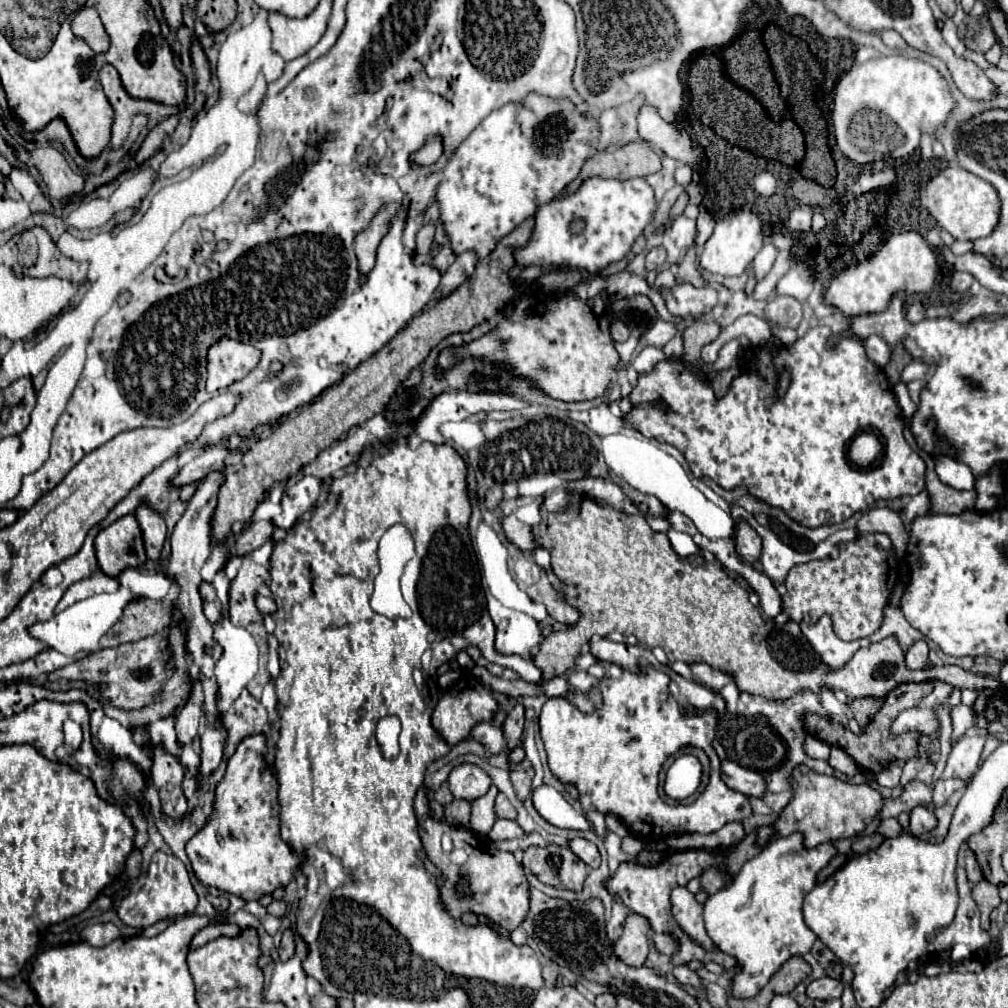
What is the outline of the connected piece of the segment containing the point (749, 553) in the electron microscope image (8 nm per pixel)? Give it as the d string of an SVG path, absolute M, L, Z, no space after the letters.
M739 522L735 528L735 542L737 542L737 552L749 562L757 562L759 554L761 554L761 538L757 536L757 532L747 524L747 522Z

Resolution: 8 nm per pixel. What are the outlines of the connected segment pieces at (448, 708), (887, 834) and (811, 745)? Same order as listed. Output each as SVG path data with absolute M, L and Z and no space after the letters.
M453 690L441 696L431 722L443 740L459 742L477 723L492 722L495 710L497 702L487 690Z
M885 818L885 820L881 820L877 832L879 832L883 838L893 838L893 836L897 836L897 834L901 832L901 826L899 826L897 818Z
M811 734L805 736L803 750L805 750L805 754L811 756L811 758L821 758L821 760L827 760L827 758L829 758L829 746L827 746L823 740L819 740L819 738L811 736Z

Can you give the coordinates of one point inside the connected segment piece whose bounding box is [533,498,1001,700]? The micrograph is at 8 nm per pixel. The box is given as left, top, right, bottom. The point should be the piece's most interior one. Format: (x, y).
(626, 578)

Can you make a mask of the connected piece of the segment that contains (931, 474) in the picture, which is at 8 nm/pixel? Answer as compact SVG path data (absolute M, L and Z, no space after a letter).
M911 430L905 432L905 438L907 438L907 444L925 460L925 466L927 466L925 488L929 492L929 514L963 514L965 510L971 510L975 506L977 492L975 490L955 490L943 484L935 472L933 458L915 444Z

